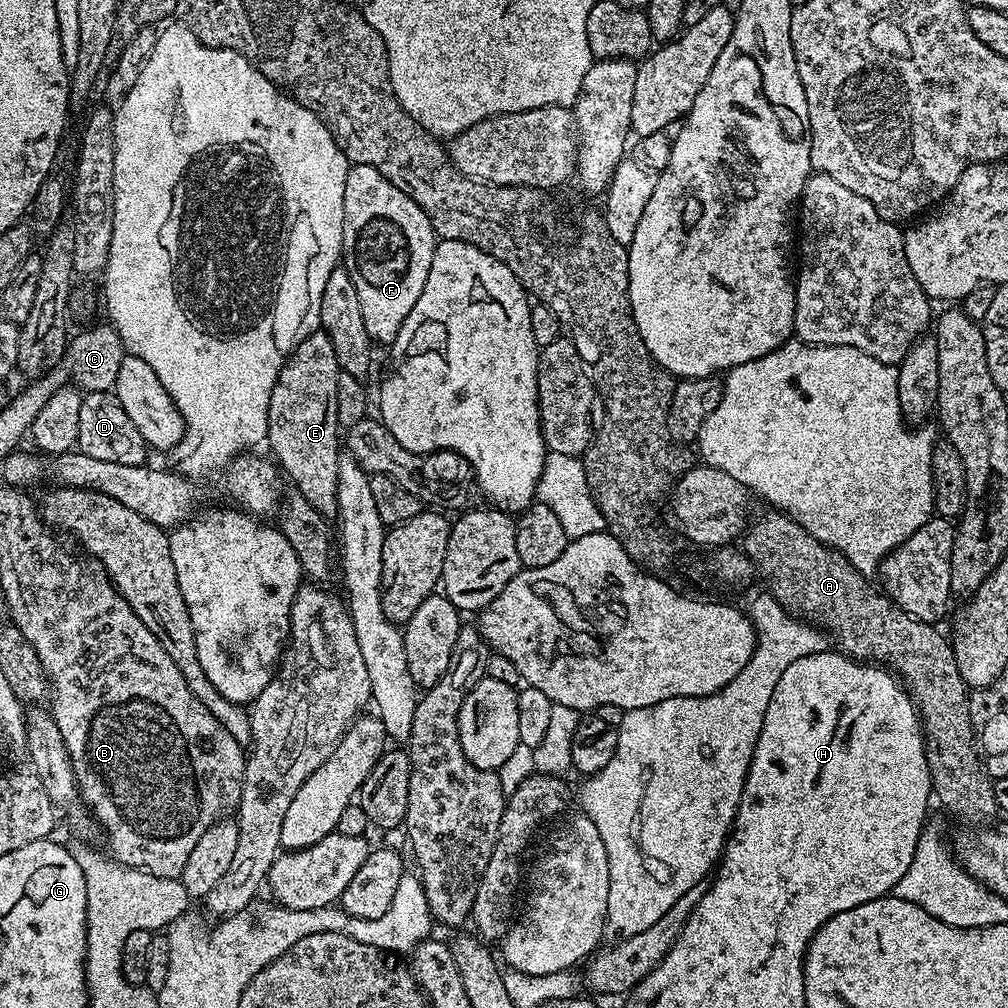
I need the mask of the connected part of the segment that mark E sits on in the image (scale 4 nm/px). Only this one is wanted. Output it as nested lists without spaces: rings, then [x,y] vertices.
[[[322,330],[311,332],[306,338],[302,338],[302,342],[298,342],[298,346],[288,357],[287,362],[282,366],[282,370],[278,374],[278,382],[274,382],[274,394],[270,394],[270,414],[268,415],[268,438],[267,447],[272,447],[271,455],[274,457],[275,463],[278,465],[281,473],[285,477],[288,476],[293,480],[295,491],[302,494],[302,498],[306,498],[306,502],[310,502],[310,506],[314,506],[314,510],[318,510],[326,518],[332,518],[337,515],[338,506],[338,466],[342,455],[342,429],[338,422],[338,374],[341,372],[340,363],[334,354],[334,345],[330,343],[330,338]]]

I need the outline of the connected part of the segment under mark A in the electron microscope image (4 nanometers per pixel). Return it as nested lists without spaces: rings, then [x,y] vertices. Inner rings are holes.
[[[772,510],[769,516],[760,516],[747,525],[742,537],[742,551],[752,559],[752,567],[768,583],[767,591],[793,616],[809,624],[815,624],[834,641],[835,647],[845,656],[861,662],[879,662],[887,666],[898,677],[908,696],[916,704],[920,713],[920,726],[924,730],[926,762],[930,766],[930,778],[935,799],[941,800],[960,820],[976,824],[997,815],[994,798],[993,777],[982,763],[980,749],[976,747],[976,731],[970,718],[968,698],[970,689],[964,683],[954,658],[949,637],[943,636],[935,624],[915,620],[899,606],[892,603],[883,591],[871,588],[869,581],[849,560],[822,543],[814,534],[807,532],[791,516]]]

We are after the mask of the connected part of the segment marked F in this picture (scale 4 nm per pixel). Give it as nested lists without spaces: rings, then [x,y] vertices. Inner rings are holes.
[[[353,164],[346,178],[344,199],[344,250],[342,266],[358,290],[358,302],[362,302],[362,323],[373,345],[390,346],[396,340],[406,314],[414,310],[422,286],[426,286],[426,274],[430,274],[430,262],[438,243],[436,231],[430,226],[430,218],[398,186],[394,186],[374,166]]]

